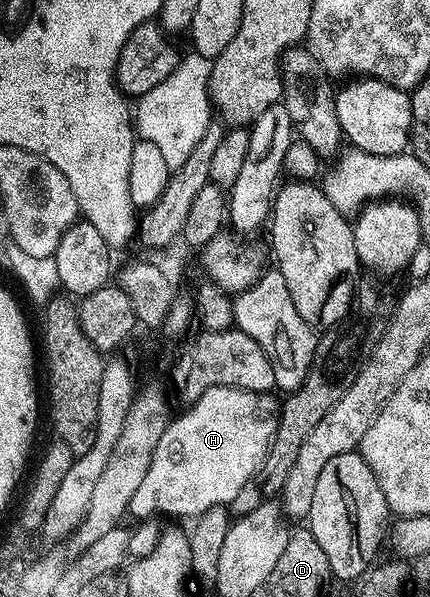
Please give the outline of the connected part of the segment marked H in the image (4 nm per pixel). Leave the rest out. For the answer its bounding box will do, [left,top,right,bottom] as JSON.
[128,387,282,521]

